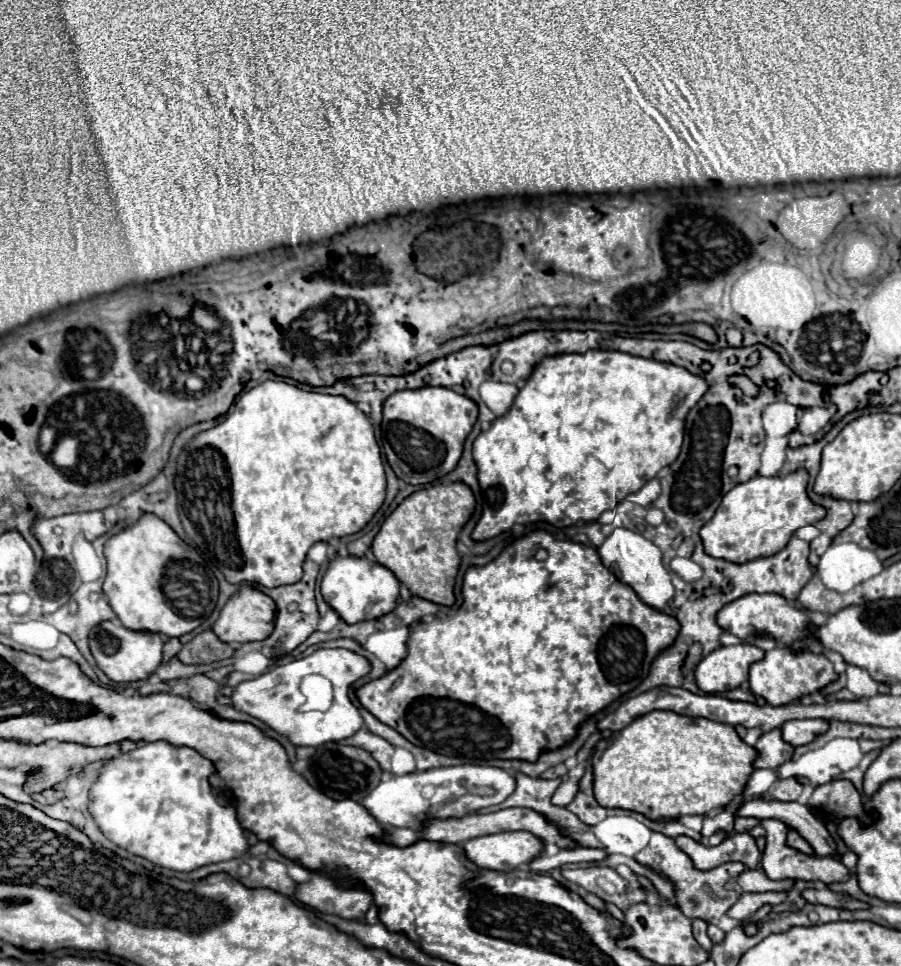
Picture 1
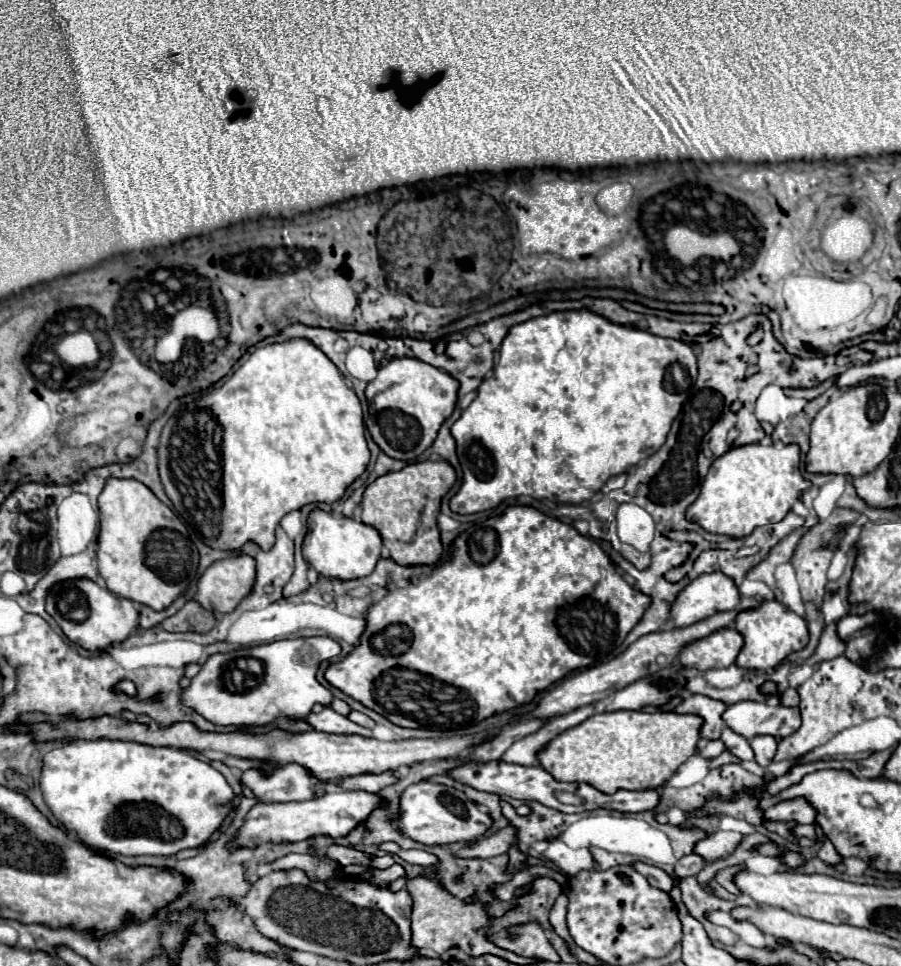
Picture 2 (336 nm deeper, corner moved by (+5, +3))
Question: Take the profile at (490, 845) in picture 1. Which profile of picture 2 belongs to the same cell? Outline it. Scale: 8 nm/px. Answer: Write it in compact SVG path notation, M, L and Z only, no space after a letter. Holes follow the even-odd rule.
M419 781L409 785L399 797L399 817L395 819L399 831L423 845L449 845L471 843L491 827L491 817L479 811L477 805L465 797L463 791L437 785L431 781Z

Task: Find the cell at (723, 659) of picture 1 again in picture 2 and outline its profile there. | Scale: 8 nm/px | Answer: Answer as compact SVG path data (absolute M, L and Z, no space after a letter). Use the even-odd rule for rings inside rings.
M725 627L703 639L687 643L679 651L679 661L683 667L693 667L699 671L711 667L729 667L735 663L739 649L743 647L743 637L737 629Z

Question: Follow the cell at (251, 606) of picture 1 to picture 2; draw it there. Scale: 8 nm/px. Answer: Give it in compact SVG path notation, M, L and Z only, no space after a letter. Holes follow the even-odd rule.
M239 553L239 555L231 555L227 559L215 561L211 567L207 567L207 571L199 577L197 581L197 593L195 599L205 607L211 609L213 613L221 615L221 613L229 613L231 609L235 609L235 605L239 605L239 601L251 593L251 585L255 583L255 559Z

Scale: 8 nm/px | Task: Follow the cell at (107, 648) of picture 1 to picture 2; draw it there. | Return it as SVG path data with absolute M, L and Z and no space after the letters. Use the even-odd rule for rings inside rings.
M85 577L55 583L47 593L45 611L55 619L69 641L81 645L87 651L103 651L113 643L121 643L139 625L139 607L133 601L119 597Z

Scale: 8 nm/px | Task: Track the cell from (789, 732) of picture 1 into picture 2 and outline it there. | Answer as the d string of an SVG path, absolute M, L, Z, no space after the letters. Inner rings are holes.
M739 701L727 705L723 721L729 729L743 735L745 739L751 739L755 735L787 737L799 729L801 715L799 707L771 707L759 701Z

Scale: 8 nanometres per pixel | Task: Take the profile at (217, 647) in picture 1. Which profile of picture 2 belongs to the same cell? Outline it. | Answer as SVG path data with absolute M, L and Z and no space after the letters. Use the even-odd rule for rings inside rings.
M187 601L173 617L167 617L161 623L163 629L175 631L175 633L185 633L185 631L197 631L197 633L207 633L215 627L215 615L213 611L203 609L197 601Z

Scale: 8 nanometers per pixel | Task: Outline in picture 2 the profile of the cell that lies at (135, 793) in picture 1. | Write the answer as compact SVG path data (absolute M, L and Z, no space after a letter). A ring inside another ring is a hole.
M69 741L43 757L39 787L55 819L75 831L93 849L121 855L173 855L183 849L199 847L221 827L231 813L233 791L225 777L209 763L199 761L187 751L173 747L151 747L135 741Z

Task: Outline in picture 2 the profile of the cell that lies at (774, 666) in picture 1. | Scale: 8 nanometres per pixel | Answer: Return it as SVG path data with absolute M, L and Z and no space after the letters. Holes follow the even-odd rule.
M777 599L761 601L757 607L739 611L735 617L735 629L743 635L745 645L737 655L737 665L743 669L769 669L779 665L789 653L799 651L809 641L807 623L803 617L793 613L787 605L779 603Z

